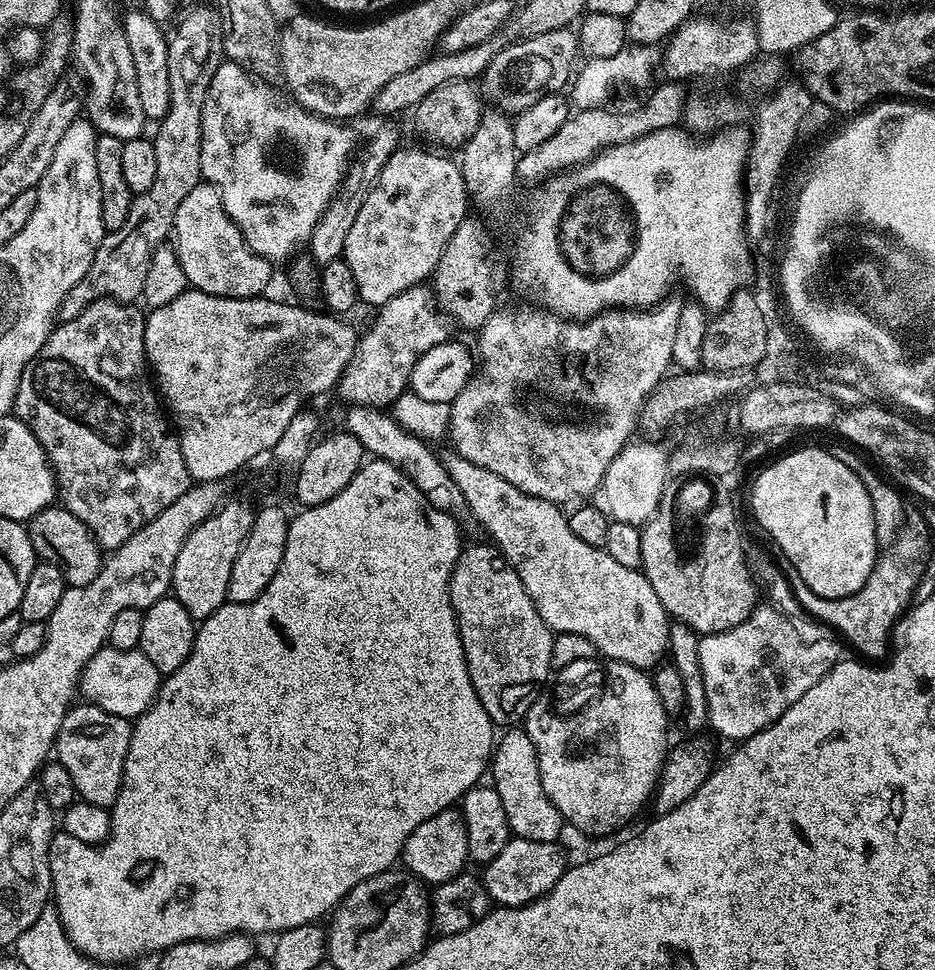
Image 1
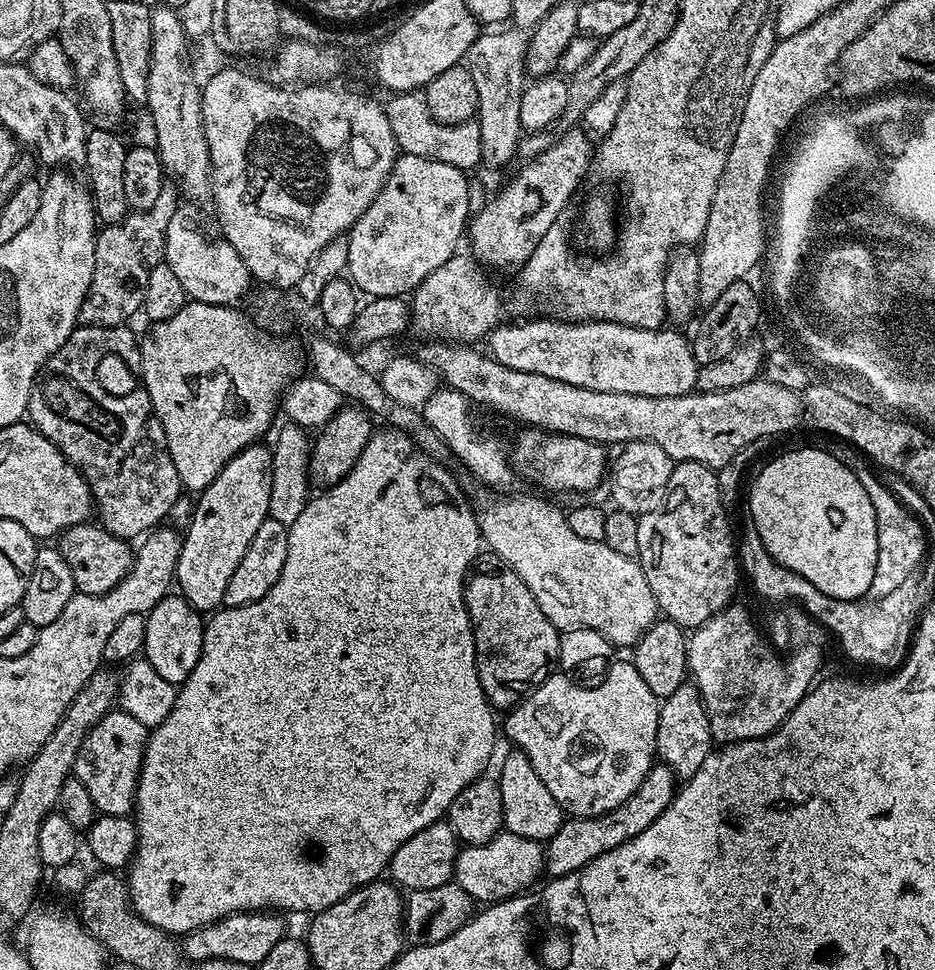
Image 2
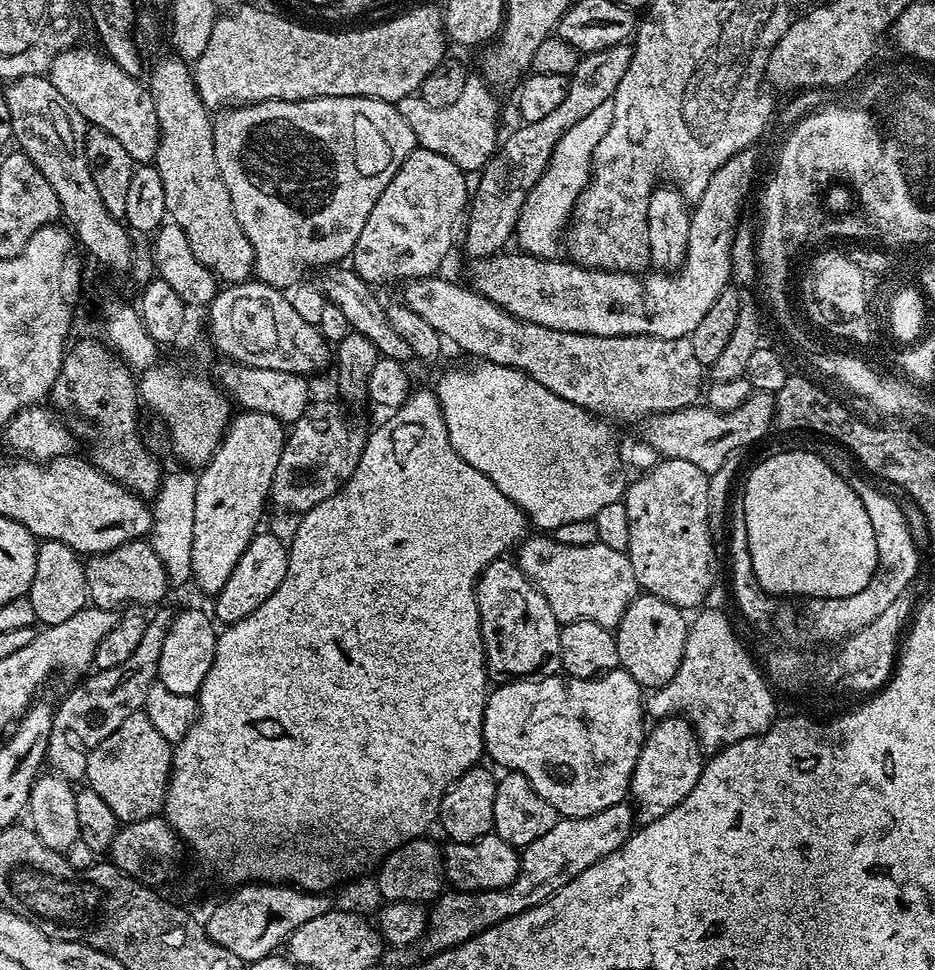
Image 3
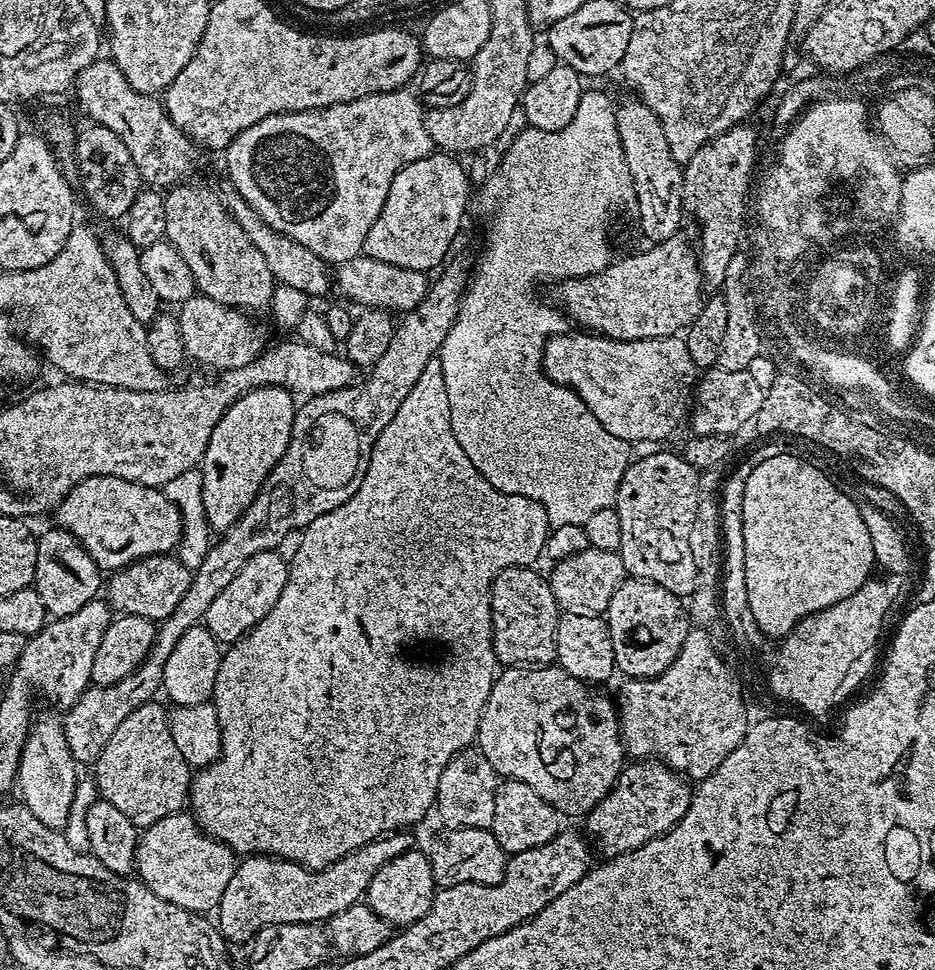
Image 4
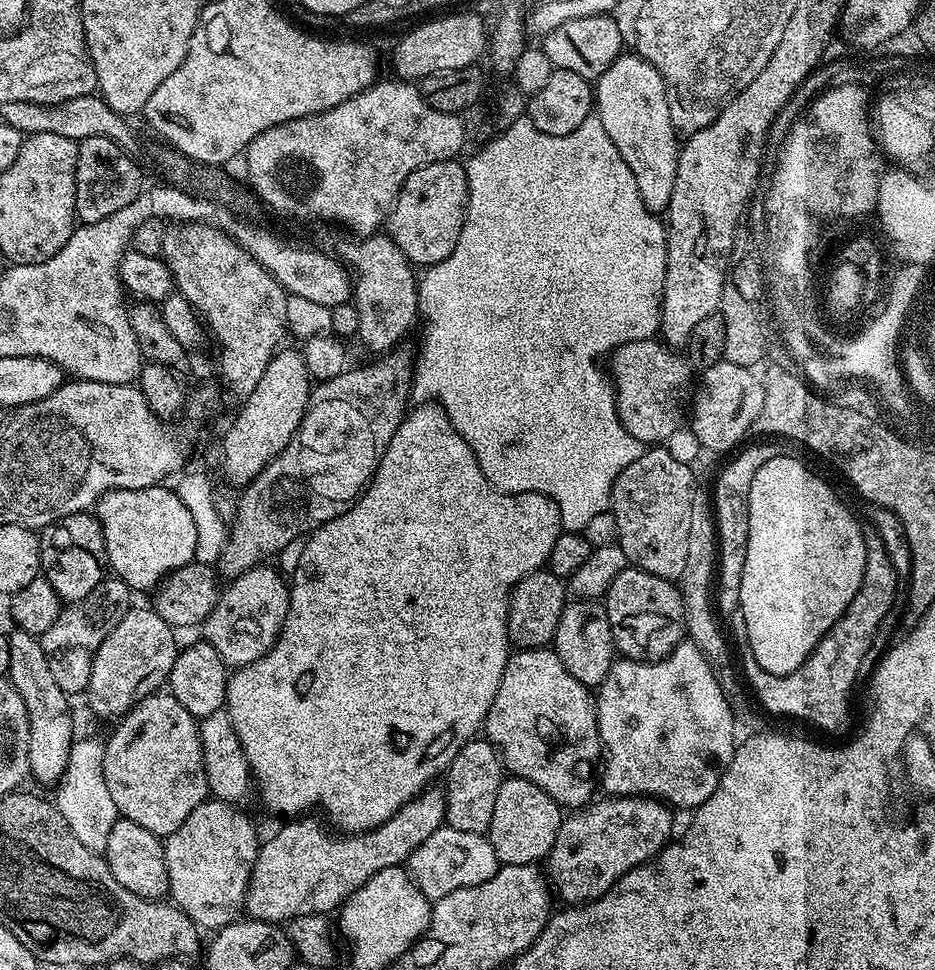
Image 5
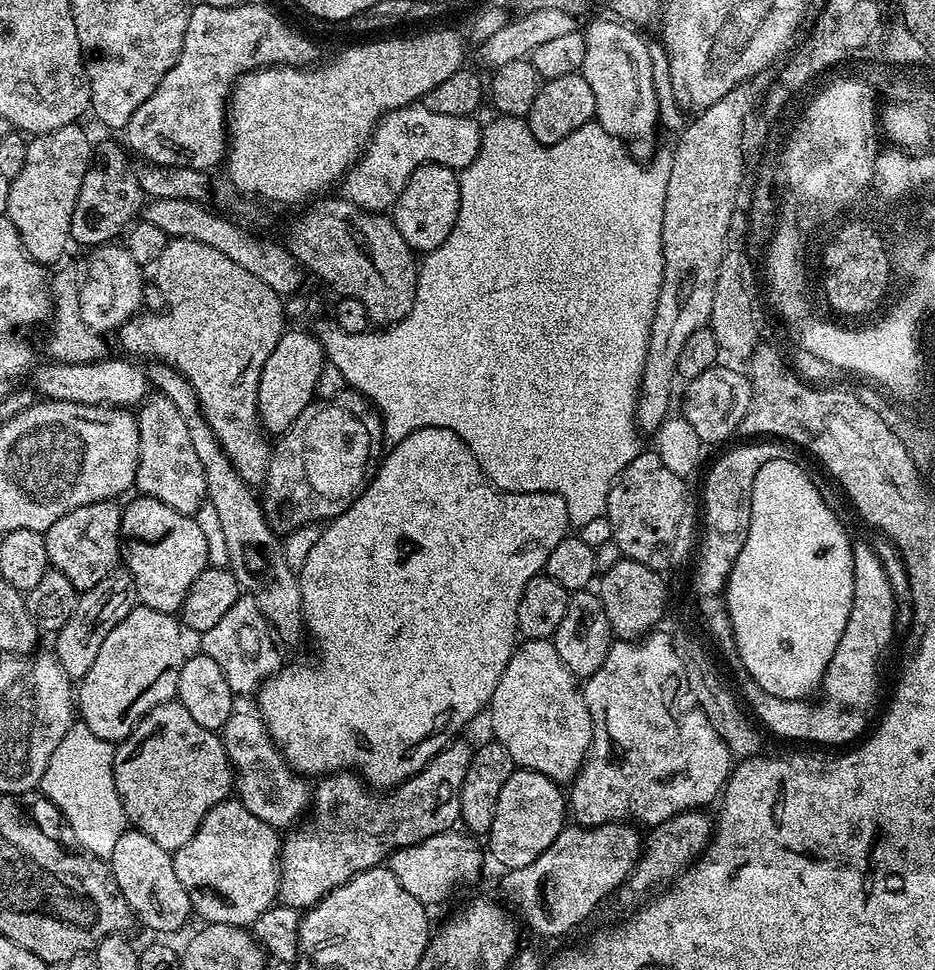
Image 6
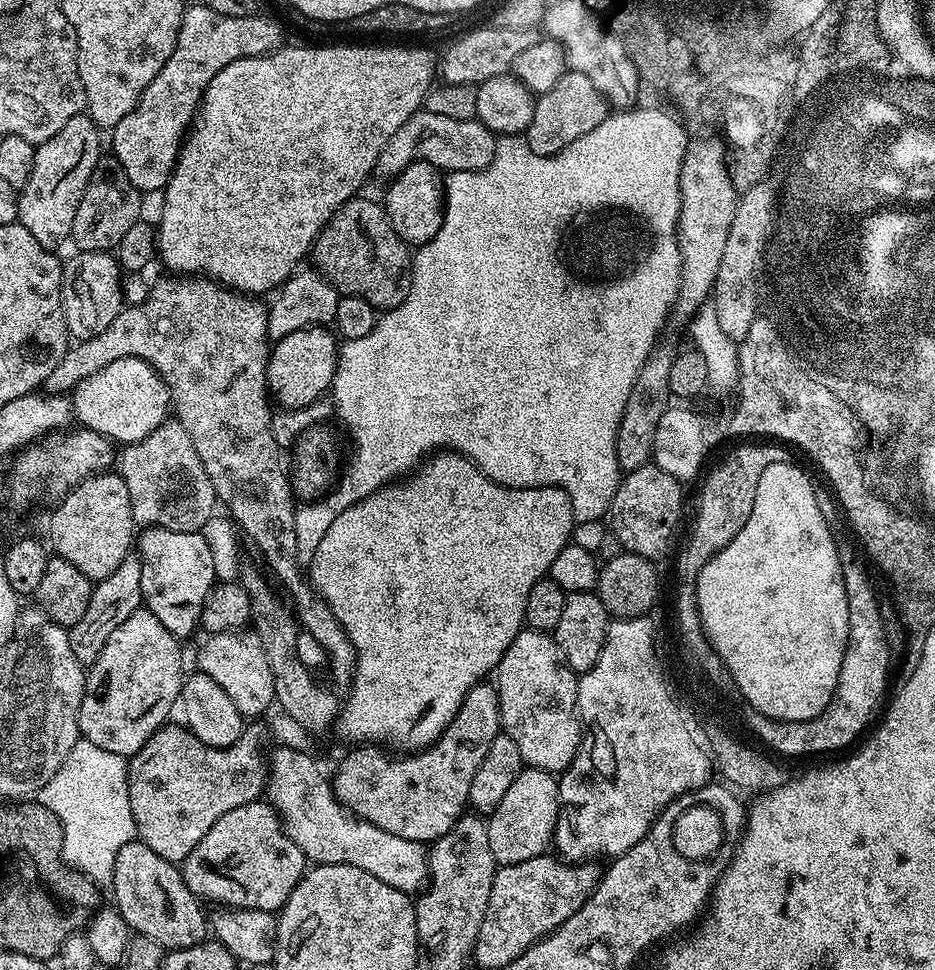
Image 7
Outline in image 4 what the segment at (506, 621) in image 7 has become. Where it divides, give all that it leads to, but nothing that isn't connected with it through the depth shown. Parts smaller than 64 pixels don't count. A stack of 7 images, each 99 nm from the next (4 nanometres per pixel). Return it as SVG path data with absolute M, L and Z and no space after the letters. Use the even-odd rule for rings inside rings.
M439 355L432 356L428 362L428 368L422 370L422 378L418 378L418 382L414 382L410 394L406 394L406 402L402 402L402 406L398 406L398 414L394 414L394 418L390 418L390 423L386 425L386 430L382 430L382 434L378 434L378 438L374 442L374 450L370 454L370 462L366 466L366 474L362 478L362 486L358 486L356 493L342 506L330 510L330 514L322 514L322 518L314 518L314 522L310 522L302 529L300 541L294 546L292 559L288 561L286 586L282 586L282 594L278 594L278 602L274 602L274 610L270 610L270 614L266 614L266 618L262 618L262 622L258 622L258 626L250 629L241 640L235 640L234 643L223 649L218 666L218 678L214 682L210 701L216 707L220 723L220 758L208 767L199 769L193 775L190 789L190 811L200 823L201 828L215 840L222 841L225 846L241 857L257 854L276 856L279 860L289 860L295 864L301 864L304 868L315 870L338 862L343 856L380 839L381 836L388 835L389 832L411 829L413 827L411 824L418 823L427 812L431 813L436 802L438 778L442 778L442 770L446 770L446 762L450 762L450 758L454 758L454 754L458 754L475 741L478 722L482 718L482 706L486 706L486 698L490 698L492 684L498 675L498 665L492 645L492 611L490 610L490 594L494 578L498 578L498 574L507 568L535 565L537 563L535 560L541 559L549 531L548 515L541 504L525 496L506 494L502 490L498 490L476 469L474 462L470 462L470 458L466 458L466 450L462 450L458 438L454 438L452 407L444 387L442 362Z

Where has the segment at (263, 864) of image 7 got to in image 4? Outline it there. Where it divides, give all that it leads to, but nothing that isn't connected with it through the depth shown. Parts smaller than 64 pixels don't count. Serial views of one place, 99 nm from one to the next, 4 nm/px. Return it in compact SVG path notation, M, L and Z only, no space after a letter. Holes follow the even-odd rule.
M181 810L154 822L136 841L135 875L158 898L191 912L208 914L219 905L238 863L237 853L201 828L191 811Z

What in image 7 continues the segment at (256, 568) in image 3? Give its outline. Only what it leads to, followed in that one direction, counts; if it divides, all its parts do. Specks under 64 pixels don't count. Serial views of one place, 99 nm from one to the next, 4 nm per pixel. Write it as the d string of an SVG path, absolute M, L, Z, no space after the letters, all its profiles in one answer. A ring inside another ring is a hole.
M255 631L214 632L207 639L208 641L196 652L195 667L199 671L205 672L210 678L214 678L214 682L218 682L218 686L222 686L222 690L226 690L230 702L234 702L234 706L241 716L245 718L263 717L260 715L268 707L273 707L276 691L274 690L274 674L270 670L270 661L266 659L266 650L262 650L262 642L256 637Z

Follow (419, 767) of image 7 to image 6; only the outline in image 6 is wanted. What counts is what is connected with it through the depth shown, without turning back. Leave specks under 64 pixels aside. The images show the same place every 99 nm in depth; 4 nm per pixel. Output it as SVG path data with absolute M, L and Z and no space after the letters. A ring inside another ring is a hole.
M457 738L447 748L443 748L418 774L414 774L409 780L403 780L391 790L381 792L369 788L351 770L325 775L319 781L321 784L315 785L312 794L311 820L305 819L283 837L278 853L279 903L297 910L307 910L318 903L327 892L333 892L359 872L383 865L399 848L414 846L434 834L449 831L460 818L460 791L473 751L473 745L468 745L464 738Z

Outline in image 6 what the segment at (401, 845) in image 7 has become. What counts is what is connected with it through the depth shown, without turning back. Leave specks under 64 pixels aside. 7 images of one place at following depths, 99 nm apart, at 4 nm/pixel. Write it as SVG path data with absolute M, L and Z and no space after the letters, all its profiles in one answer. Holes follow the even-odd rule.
M236 710L223 728L219 729L218 735L234 773L235 795L244 803L246 810L250 810L254 818L266 822L271 828L291 829L309 811L313 789L305 777L288 767L288 761L268 735L264 721L259 715L252 713L251 716L248 712ZM456 831L439 832L414 846L399 848L386 861L386 866L392 871L394 878L398 878L402 890L407 890L425 906L442 903L459 884L474 879L484 864L485 853L482 848L480 853L480 848L476 845L479 843L471 835Z

